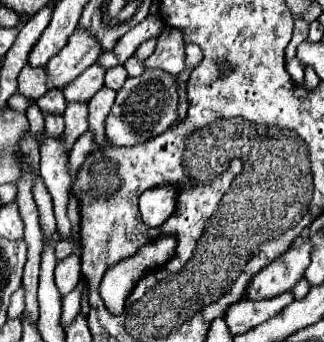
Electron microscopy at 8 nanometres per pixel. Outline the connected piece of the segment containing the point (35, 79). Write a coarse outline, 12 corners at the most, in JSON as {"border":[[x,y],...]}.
{"border":[[26,65],[18,93],[36,101],[48,91],[48,71]]}

